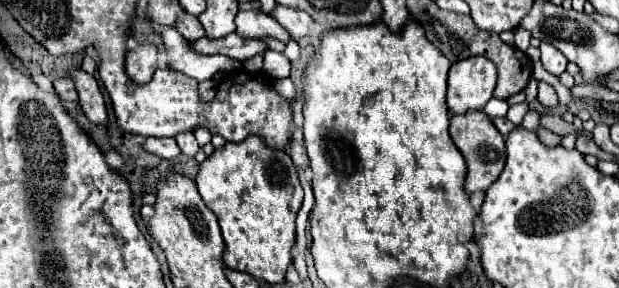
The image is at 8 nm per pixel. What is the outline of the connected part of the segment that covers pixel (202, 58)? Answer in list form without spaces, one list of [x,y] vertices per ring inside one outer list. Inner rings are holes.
[[[160,27],[162,41],[168,51],[168,65],[196,79],[198,83],[212,79],[218,71],[240,71],[242,63],[226,55],[198,55],[186,47],[186,39],[174,27]]]

